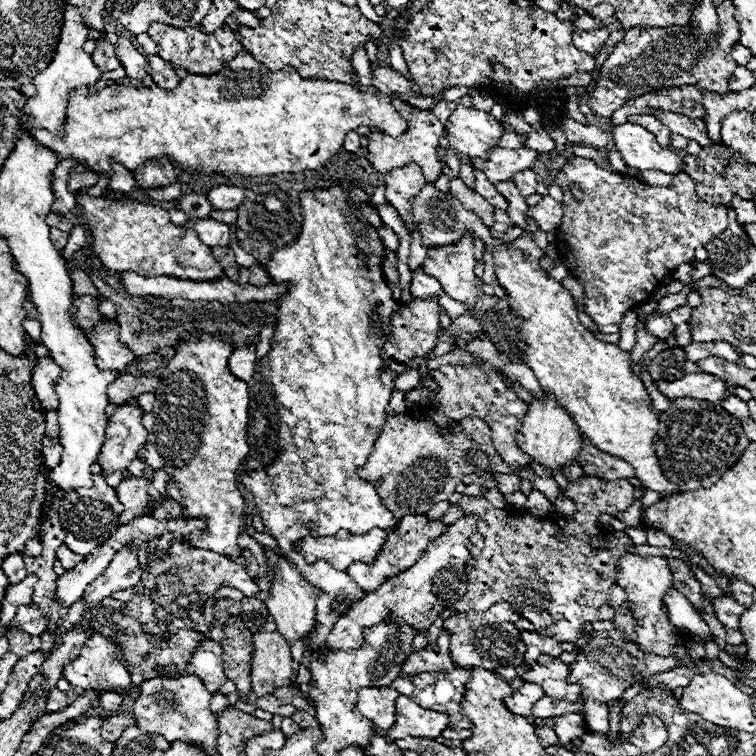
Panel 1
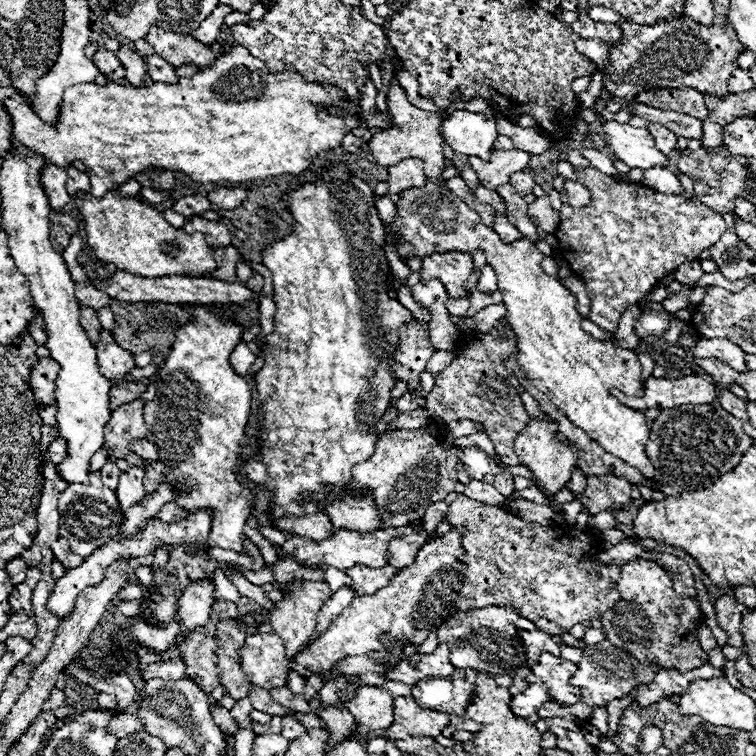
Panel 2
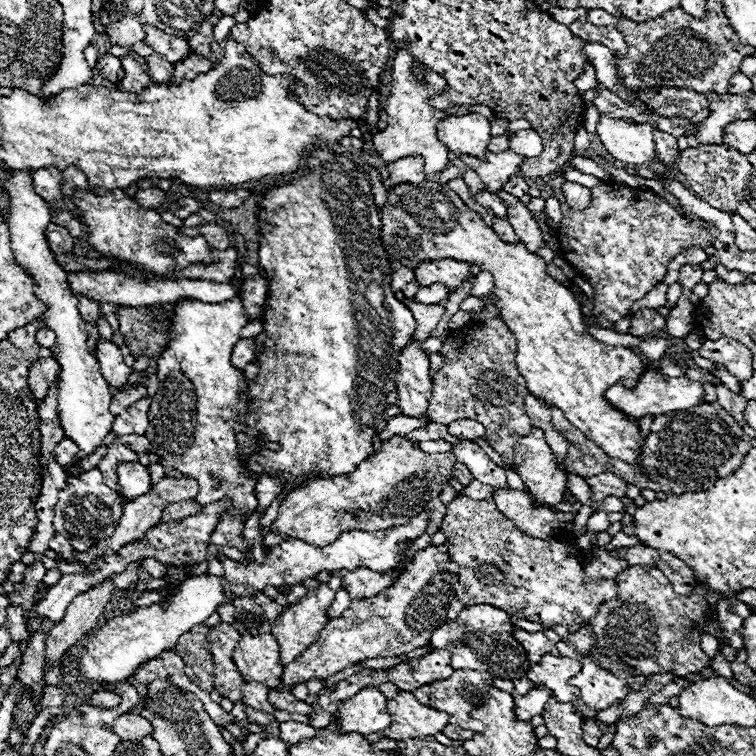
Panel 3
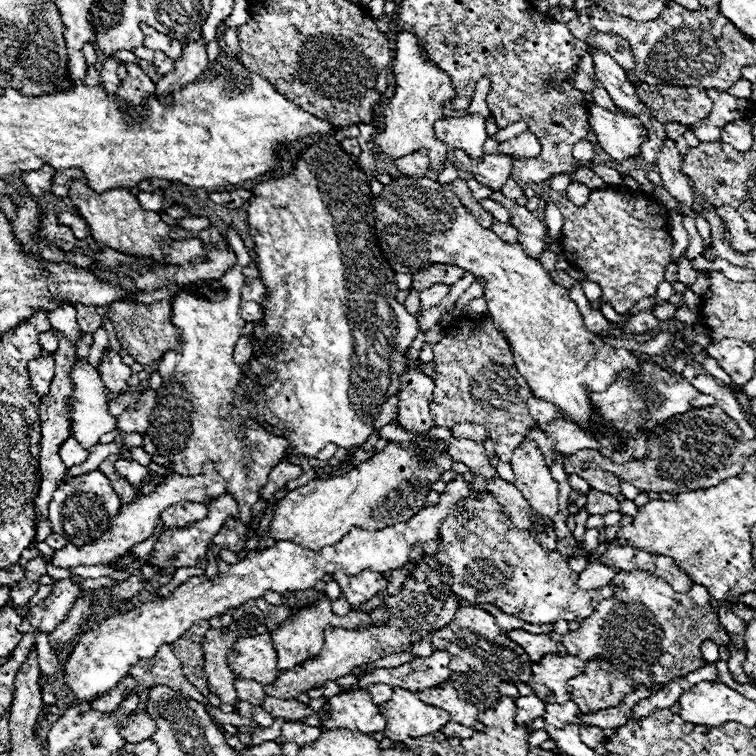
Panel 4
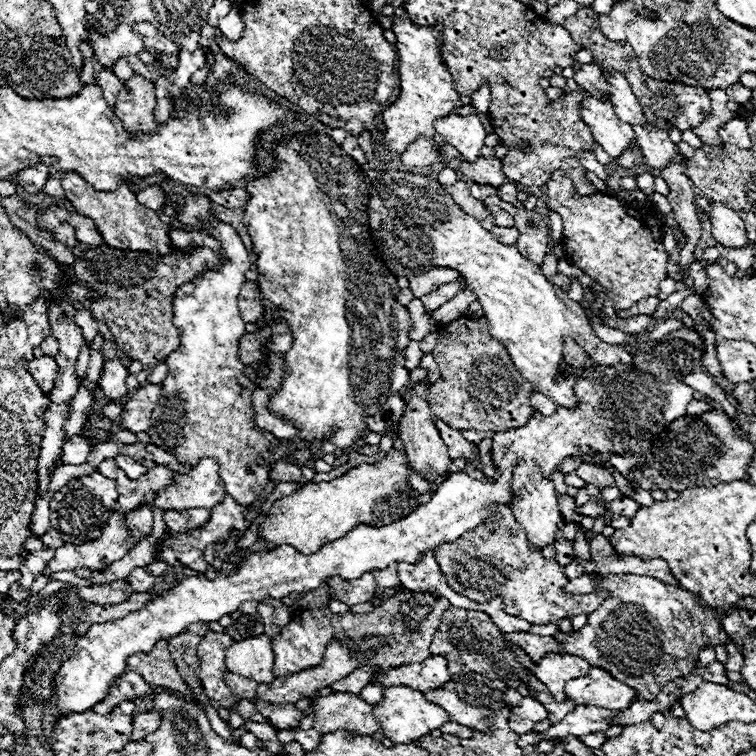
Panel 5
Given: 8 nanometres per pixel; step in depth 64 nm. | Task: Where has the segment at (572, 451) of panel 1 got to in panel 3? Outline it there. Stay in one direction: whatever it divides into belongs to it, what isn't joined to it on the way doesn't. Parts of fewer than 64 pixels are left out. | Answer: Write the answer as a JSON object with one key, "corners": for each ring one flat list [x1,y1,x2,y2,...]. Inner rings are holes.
{"corners":[[534,426,526,436,518,440,518,444,514,446,514,468,522,476,526,490,532,492,538,500,542,500,544,504,558,504,562,500,566,482,568,482,568,470,564,464,562,466,556,464,554,452,544,438,544,430]]}

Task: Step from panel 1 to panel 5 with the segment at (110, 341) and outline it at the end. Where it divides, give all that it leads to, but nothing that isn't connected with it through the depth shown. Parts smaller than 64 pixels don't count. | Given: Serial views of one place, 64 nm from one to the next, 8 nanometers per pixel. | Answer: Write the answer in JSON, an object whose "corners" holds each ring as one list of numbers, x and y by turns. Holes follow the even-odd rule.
{"corners":[[110,360,104,362,102,374,100,374,100,388,104,392,106,398,110,400,120,400,128,394,126,388,126,378,128,378,128,368,124,364,120,364,120,360]]}

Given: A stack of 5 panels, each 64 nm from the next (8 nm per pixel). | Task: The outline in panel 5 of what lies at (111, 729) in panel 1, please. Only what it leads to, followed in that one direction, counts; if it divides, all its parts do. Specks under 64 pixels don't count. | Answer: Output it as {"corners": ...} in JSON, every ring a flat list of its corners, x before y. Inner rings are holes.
{"corners":[[156,712,136,714,136,716,132,718,132,736,130,736,130,740,140,742,140,740,144,740,148,734,152,734,158,726,160,726,160,714,156,714]]}

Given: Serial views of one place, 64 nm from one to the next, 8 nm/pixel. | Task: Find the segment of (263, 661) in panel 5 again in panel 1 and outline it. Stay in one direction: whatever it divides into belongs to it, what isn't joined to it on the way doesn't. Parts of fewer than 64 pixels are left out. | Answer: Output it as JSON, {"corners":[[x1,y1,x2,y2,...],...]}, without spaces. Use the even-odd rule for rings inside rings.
{"corners":[[258,632,254,634,254,658,252,658,252,692,240,702,238,710,254,714,258,710,256,698,272,694,278,686,292,684,292,654,286,638,278,632]]}

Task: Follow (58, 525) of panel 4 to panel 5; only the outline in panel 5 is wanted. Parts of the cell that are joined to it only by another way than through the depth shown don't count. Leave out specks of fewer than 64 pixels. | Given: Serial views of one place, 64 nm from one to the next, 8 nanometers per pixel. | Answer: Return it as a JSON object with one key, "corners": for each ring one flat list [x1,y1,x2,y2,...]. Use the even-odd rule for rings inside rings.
{"corners":[[100,472,74,478,64,488,60,488,50,500,52,528,62,532,64,540,72,544,84,544,84,542,96,540,102,534,104,526,108,524,108,518,112,514,112,506,116,500,118,500,116,482,102,476]]}

